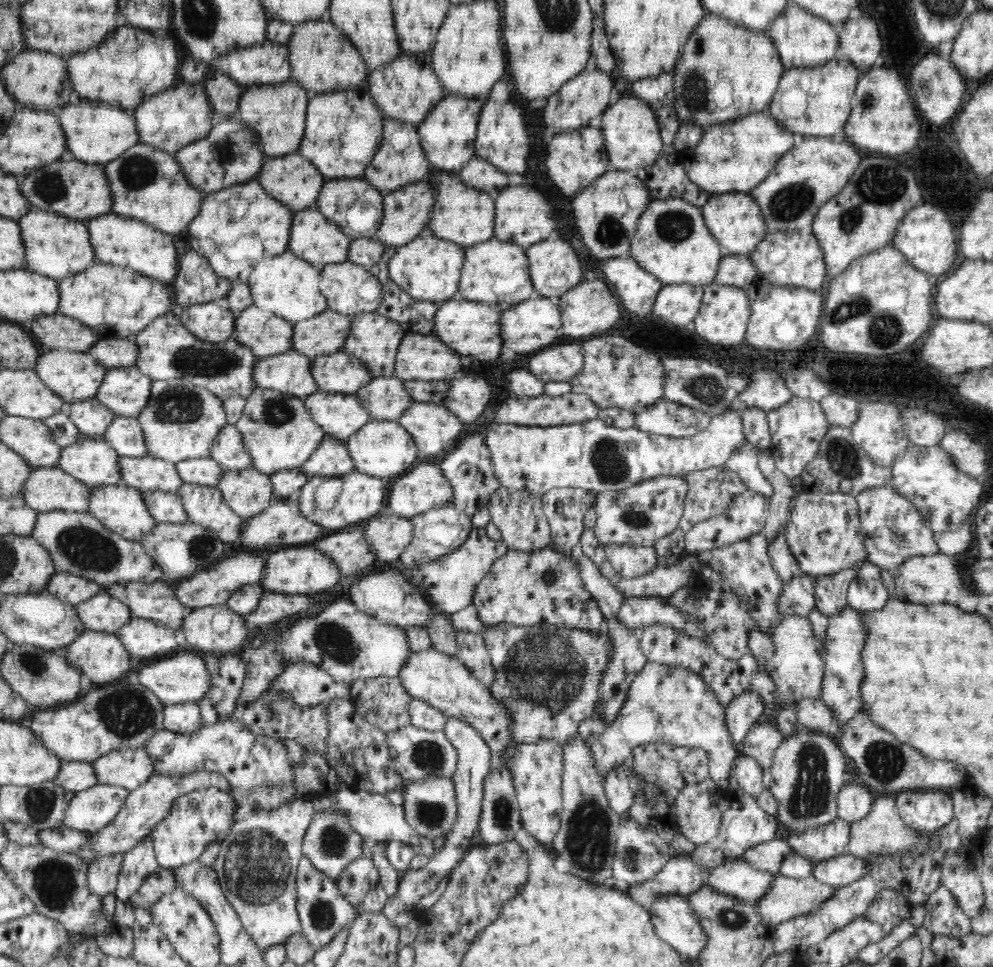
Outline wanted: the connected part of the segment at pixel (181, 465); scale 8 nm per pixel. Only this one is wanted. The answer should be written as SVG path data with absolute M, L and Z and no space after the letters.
M211 456L180 461L175 467L185 483L204 486L217 486L224 471Z

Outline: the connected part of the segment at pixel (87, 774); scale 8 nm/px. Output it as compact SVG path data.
M63 761L53 783L73 793L78 793L97 785L98 777L92 763Z

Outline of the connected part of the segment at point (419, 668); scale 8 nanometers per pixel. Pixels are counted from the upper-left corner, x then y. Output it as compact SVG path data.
M434 648L420 650L413 653L406 665L402 668L400 681L404 689L412 695L430 703L430 706L439 708L446 715L466 719L472 728L475 728L483 741L490 748L491 766L503 768L504 750L512 744L512 733L510 733L510 713L502 702L494 698L482 681L474 677L470 670L458 659L439 652Z

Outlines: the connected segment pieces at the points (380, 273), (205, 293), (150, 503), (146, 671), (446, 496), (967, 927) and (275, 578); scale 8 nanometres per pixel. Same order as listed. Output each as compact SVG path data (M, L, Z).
M385 247L378 264L368 271L378 277L384 289L382 304L378 312L403 326L406 334L418 333L429 335L435 332L436 310L440 303L416 300L402 290L388 274L389 258L396 252L397 247Z
M191 250L178 262L175 278L170 283L173 304L176 312L197 304L207 302L222 303L232 284L220 278L206 261L206 258Z
M148 491L141 495L157 523L185 524L190 521L178 492Z
M179 654L162 658L158 662L150 663L146 668L136 668L140 685L152 690L152 693L160 699L165 706L197 703L200 698L206 696L210 690L212 681L210 681L210 672L206 669L202 654Z
M418 464L412 466L403 475L399 476L387 495L387 506L391 512L399 517L410 519L427 510L446 507L451 504L453 498L452 485L444 477L442 469L436 464Z
M942 884L924 902L924 909L926 916L923 925L933 935L958 938L972 931L971 918L963 913L950 889Z
M314 544L292 546L289 549L272 553L265 563L262 576L260 586L266 591L302 595L312 595L331 589L341 579L337 564L317 550Z

